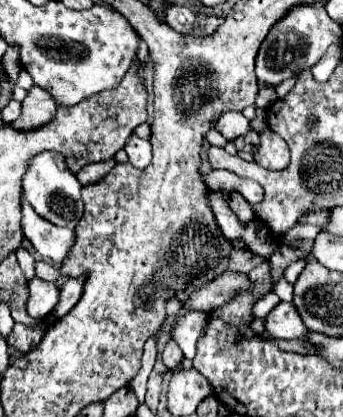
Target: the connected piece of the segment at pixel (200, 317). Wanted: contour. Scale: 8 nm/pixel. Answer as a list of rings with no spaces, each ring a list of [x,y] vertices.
[[[193,310],[193,312],[185,314],[177,322],[177,326],[173,328],[173,340],[181,346],[185,358],[189,358],[189,360],[195,358],[195,346],[197,346],[195,342],[201,336],[201,330],[205,328],[205,322],[207,320],[209,320],[209,314],[207,312]]]

